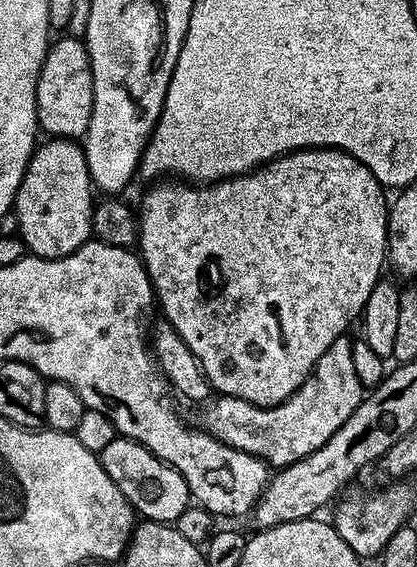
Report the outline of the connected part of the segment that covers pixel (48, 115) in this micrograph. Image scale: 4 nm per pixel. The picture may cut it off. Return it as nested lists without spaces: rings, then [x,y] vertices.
[[[66,38],[50,45],[39,68],[37,78],[37,102],[35,103],[35,118],[40,129],[47,131],[51,138],[75,140],[86,137],[89,118],[93,114],[95,105],[95,87],[93,86],[93,74],[91,73],[91,59],[87,53],[87,45],[79,38]]]

